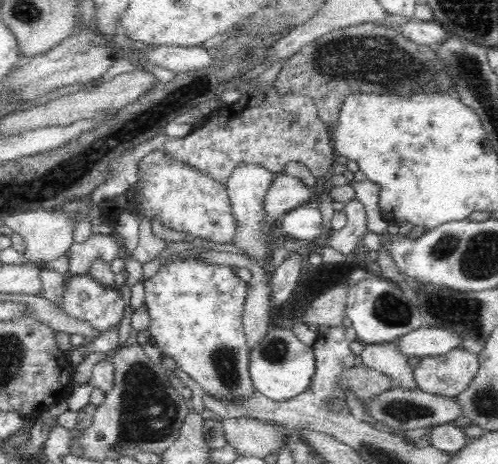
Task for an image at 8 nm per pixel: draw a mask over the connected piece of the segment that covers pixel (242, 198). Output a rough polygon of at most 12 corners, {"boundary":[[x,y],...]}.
{"boundary":[[240,163],[226,192],[248,259],[264,265],[276,235],[262,200],[274,180],[260,164]]}

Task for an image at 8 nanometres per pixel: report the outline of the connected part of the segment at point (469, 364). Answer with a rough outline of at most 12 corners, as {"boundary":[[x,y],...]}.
{"boundary":[[476,354],[422,357],[420,390],[455,397],[477,376]]}

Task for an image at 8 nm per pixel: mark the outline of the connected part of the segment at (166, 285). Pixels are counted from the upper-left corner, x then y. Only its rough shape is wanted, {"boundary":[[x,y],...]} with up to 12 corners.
{"boundary":[[199,254],[144,281],[151,338],[208,394],[253,393],[248,283]]}

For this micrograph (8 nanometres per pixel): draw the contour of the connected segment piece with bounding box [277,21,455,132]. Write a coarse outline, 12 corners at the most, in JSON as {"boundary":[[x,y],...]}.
{"boundary":[[376,22],[284,62],[277,92],[330,128],[350,93],[454,81],[432,47]]}

